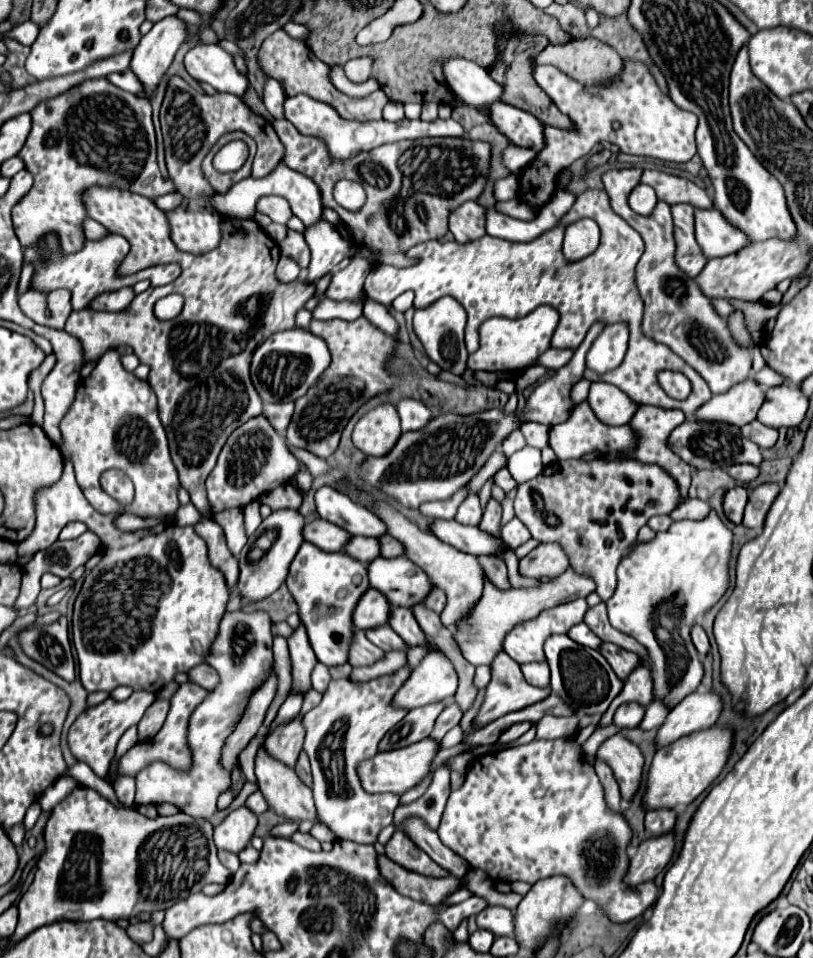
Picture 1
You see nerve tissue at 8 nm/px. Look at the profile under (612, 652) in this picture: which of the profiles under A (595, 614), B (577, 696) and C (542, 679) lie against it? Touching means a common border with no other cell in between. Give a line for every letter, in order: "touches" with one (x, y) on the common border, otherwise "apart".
A: touches (623, 648)
B: touches (610, 666)
C: apart

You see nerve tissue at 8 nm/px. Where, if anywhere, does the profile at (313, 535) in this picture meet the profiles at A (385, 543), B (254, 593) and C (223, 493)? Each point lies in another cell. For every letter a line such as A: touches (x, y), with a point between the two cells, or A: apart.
A: apart
B: touches (301, 531)
C: apart

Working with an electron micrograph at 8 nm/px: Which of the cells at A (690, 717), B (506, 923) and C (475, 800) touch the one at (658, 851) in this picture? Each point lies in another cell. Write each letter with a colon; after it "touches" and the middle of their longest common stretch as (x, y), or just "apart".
A: apart
B: apart
C: touches (626, 875)

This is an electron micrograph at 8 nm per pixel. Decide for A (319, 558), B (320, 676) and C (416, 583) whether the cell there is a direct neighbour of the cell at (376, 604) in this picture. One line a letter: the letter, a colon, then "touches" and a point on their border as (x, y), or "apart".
A: touches (354, 607)
B: apart
C: touches (382, 594)

